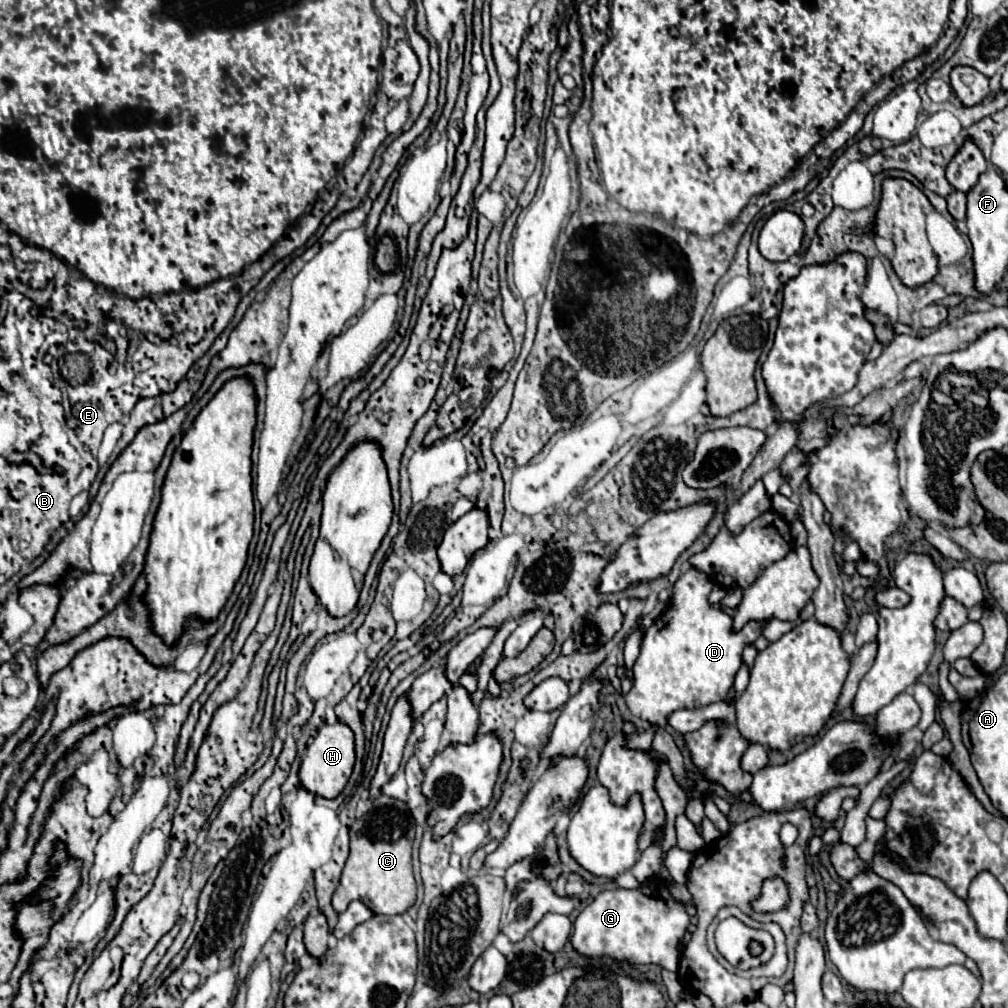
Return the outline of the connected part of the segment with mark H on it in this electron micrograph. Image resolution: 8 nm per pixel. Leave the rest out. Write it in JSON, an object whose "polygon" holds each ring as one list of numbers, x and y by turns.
{"polygon":[[341,721,335,725,325,723,319,727,317,735,307,745,307,753,305,753,301,769,299,769,299,779,307,791,327,797,327,799,333,799,347,785,353,765,355,765,355,739,353,739,351,727]]}

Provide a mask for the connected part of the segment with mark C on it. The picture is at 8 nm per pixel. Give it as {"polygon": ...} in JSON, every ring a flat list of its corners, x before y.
{"polygon":[[381,795,373,801,373,809,351,825,349,837,351,853,343,867,339,887,333,895,333,909,343,913,349,903,357,899,377,915,405,913,415,903,417,894,411,865,415,821,409,815,409,807,403,801]]}

